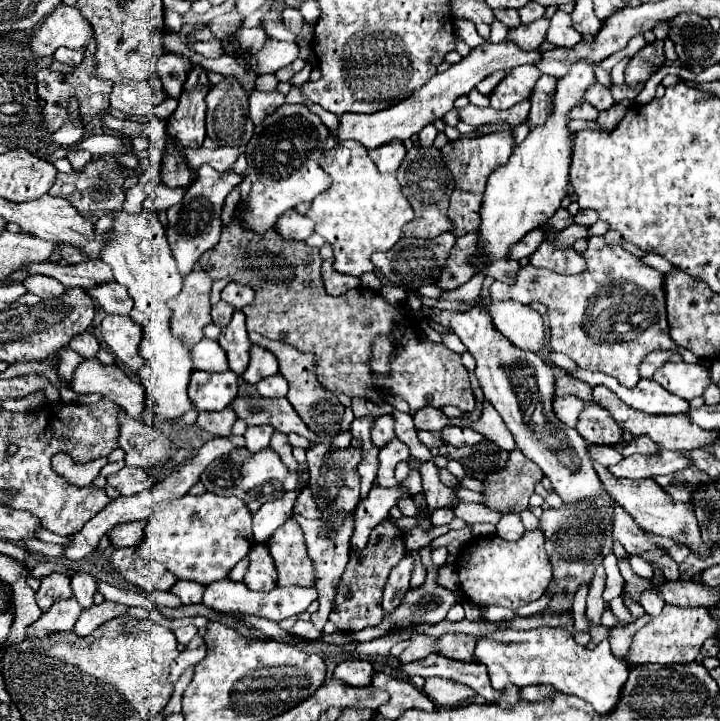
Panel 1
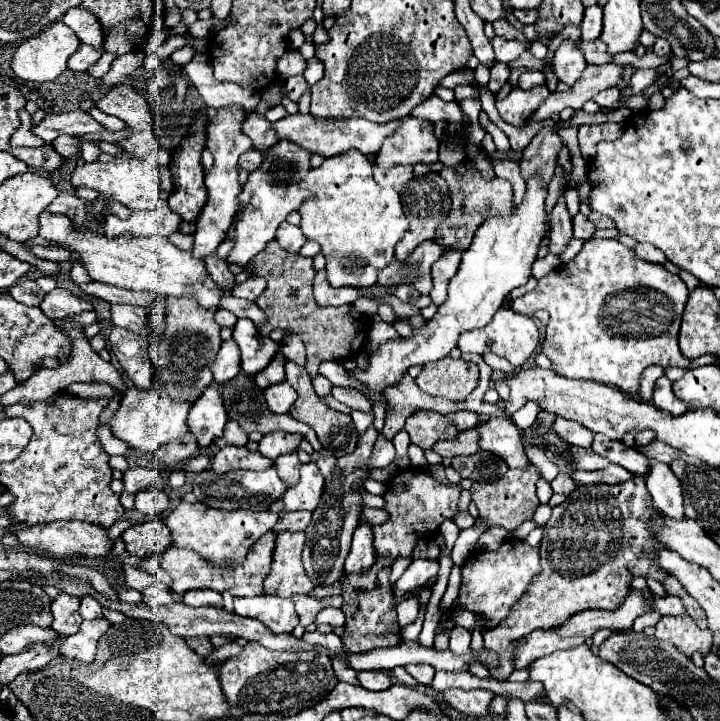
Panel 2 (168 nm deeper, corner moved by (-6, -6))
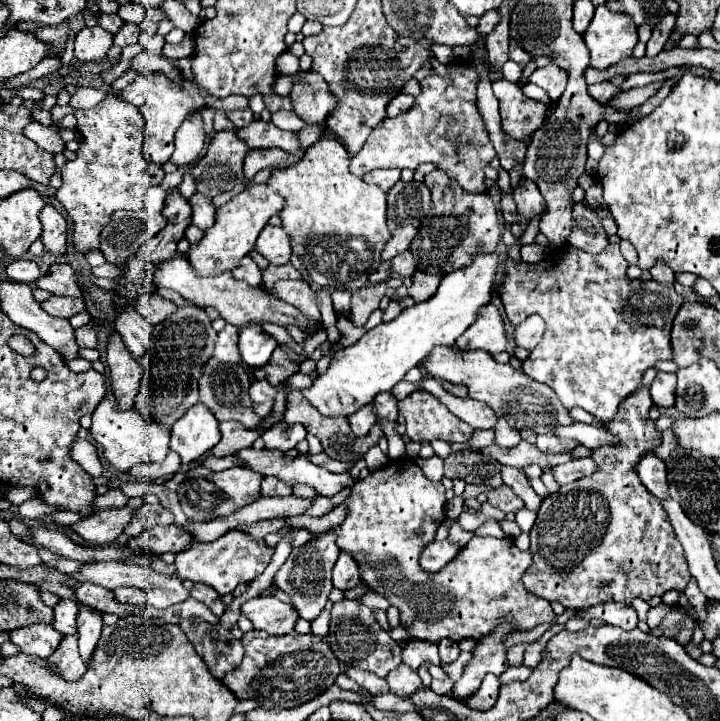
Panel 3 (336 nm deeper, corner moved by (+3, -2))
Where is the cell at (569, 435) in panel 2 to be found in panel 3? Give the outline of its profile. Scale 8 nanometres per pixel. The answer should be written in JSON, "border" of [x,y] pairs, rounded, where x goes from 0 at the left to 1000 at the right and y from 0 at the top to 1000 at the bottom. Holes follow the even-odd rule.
{"border":[[[769,595],[756,603],[747,603],[747,612],[744,612],[744,620],[750,626],[789,626],[789,623],[797,623],[800,617],[803,614],[797,609],[778,609]]]}

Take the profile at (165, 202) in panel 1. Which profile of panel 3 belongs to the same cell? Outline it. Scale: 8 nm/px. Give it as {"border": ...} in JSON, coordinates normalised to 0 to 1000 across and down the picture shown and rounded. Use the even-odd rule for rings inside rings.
{"border":[[[210,259],[201,270],[201,286],[208,290],[197,293],[161,293],[153,301],[153,309],[139,323],[139,348],[147,354],[150,365],[158,359],[178,359],[183,356],[208,329],[214,329],[225,315],[231,315],[231,301],[226,298],[232,266],[224,259]]]}

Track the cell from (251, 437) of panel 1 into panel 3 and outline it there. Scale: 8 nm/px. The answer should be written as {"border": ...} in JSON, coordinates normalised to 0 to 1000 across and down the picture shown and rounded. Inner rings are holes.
{"border":[[[386,587],[375,592],[372,598],[364,601],[364,612],[369,623],[389,623],[389,626],[403,626],[411,620],[414,612],[425,606],[425,595],[417,587],[400,589],[400,587]]]}

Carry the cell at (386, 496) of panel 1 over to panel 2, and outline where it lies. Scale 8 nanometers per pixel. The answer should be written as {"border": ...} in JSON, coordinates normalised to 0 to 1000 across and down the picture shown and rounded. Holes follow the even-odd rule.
{"border":[[[504,725],[490,739],[490,756],[479,778],[479,795],[504,795],[515,789],[515,781],[521,781],[518,736],[515,736],[515,728]]]}

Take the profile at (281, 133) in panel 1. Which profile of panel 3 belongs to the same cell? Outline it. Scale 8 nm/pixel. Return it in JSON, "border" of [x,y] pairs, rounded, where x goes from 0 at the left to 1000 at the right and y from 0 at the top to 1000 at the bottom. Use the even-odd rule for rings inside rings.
{"border":[[[350,254],[322,279],[311,282],[300,293],[300,309],[283,320],[283,329],[275,340],[264,343],[258,354],[264,354],[264,365],[269,365],[278,381],[303,381],[314,376],[325,376],[339,354],[344,354],[358,331],[358,323],[372,309],[378,298],[386,298],[394,287],[392,270],[378,265],[369,254]]]}

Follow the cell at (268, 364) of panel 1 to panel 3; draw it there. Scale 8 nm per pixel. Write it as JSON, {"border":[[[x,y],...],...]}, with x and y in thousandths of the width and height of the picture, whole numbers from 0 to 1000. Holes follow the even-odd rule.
{"border":[[[386,481],[381,490],[378,490],[378,495],[375,495],[375,501],[367,506],[367,509],[358,509],[358,512],[353,512],[353,526],[369,526],[369,528],[375,528],[381,537],[386,537],[386,534],[392,534],[406,517],[411,517],[414,515],[414,503],[406,503],[400,495],[397,495],[397,490]]]}

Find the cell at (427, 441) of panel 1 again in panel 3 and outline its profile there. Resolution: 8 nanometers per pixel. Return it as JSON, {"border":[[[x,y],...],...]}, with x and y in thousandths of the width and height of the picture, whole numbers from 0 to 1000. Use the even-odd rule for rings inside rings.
{"border":[[[661,595],[656,609],[647,612],[647,617],[653,623],[672,623],[672,620],[683,617],[683,612],[686,612],[686,601],[681,595]]]}

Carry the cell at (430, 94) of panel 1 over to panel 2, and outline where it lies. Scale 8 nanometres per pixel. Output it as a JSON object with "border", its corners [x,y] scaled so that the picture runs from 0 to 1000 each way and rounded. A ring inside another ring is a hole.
{"border":[[[410,157],[410,160],[399,160],[388,168],[382,168],[376,176],[382,176],[382,184],[388,187],[388,193],[407,196],[410,201],[421,204],[424,209],[440,212],[446,218],[460,218],[460,215],[471,215],[471,212],[485,209],[485,207],[496,207],[504,215],[510,215],[510,212],[521,215],[526,209],[532,193],[540,190],[551,179],[551,173],[554,173],[554,168],[543,168],[543,171],[535,171],[535,173],[521,173],[521,171],[513,171],[507,165],[438,168],[438,165],[432,165],[432,160]]]}

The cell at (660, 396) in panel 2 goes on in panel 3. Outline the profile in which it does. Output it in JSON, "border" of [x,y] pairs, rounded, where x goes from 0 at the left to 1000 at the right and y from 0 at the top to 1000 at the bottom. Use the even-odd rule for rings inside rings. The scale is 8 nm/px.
{"border":[[[914,515],[911,526],[903,534],[906,556],[911,564],[933,564],[936,562],[936,517],[919,517]]]}

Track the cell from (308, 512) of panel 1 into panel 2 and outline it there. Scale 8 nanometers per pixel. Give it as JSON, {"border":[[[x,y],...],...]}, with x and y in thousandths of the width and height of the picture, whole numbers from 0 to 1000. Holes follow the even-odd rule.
{"border":[[[407,709],[407,712],[396,712],[379,731],[382,739],[388,736],[404,736],[404,739],[413,739],[413,736],[424,736],[424,731],[429,728],[432,723],[432,712],[429,709]]]}

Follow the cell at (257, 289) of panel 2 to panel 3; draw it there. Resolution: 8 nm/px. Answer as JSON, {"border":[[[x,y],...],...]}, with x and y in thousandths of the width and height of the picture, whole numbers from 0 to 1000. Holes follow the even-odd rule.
{"border":[[[339,356],[333,362],[333,368],[331,368],[331,373],[322,376],[322,381],[325,381],[325,387],[336,387],[336,390],[342,390],[350,398],[358,398],[361,390],[364,390],[361,373],[358,373],[358,368],[347,356]]]}

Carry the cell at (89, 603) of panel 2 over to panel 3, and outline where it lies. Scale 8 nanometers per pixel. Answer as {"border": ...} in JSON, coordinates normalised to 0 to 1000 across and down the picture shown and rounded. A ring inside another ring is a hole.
{"border":[[[119,839],[108,842],[108,883],[111,883],[111,908],[122,920],[125,908],[136,892],[139,875],[142,875],[142,853]]]}

